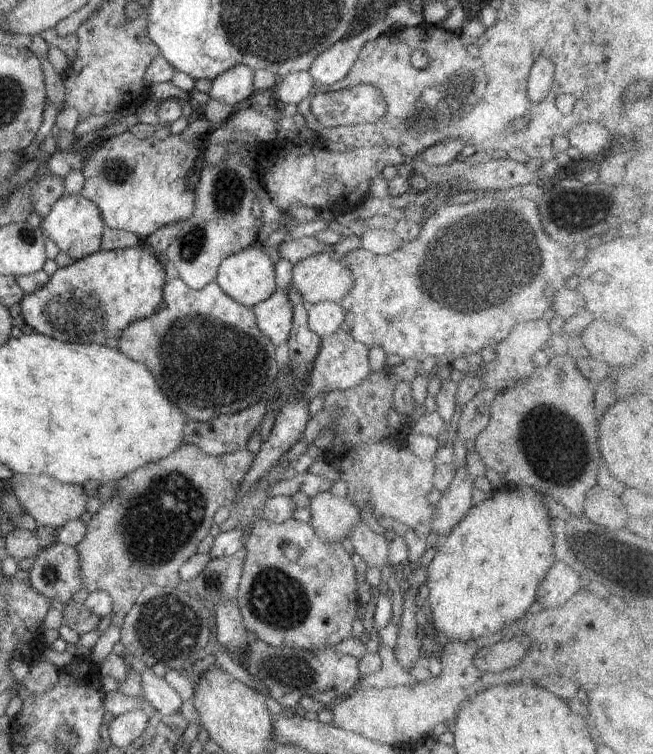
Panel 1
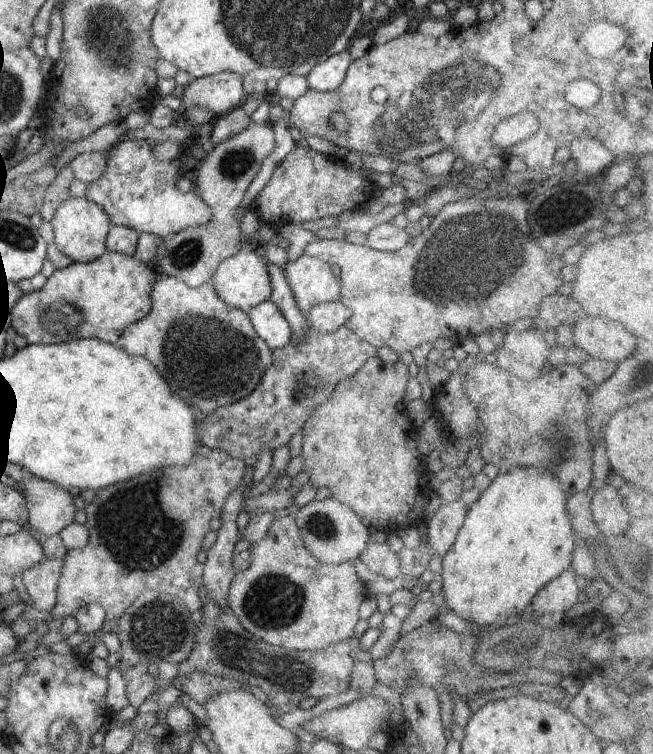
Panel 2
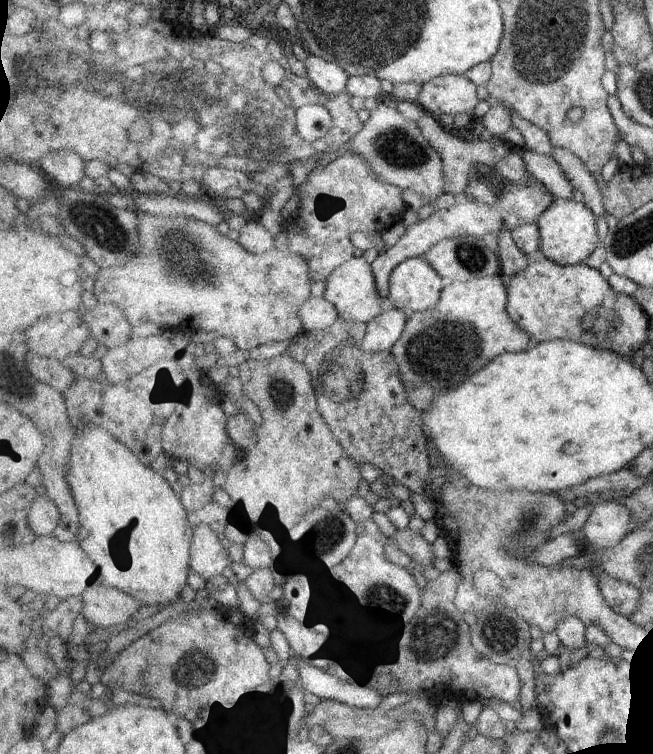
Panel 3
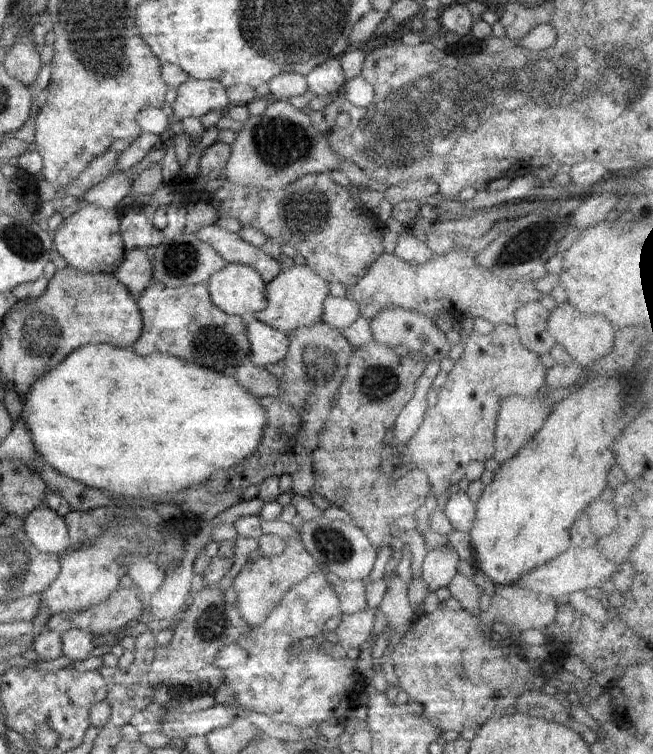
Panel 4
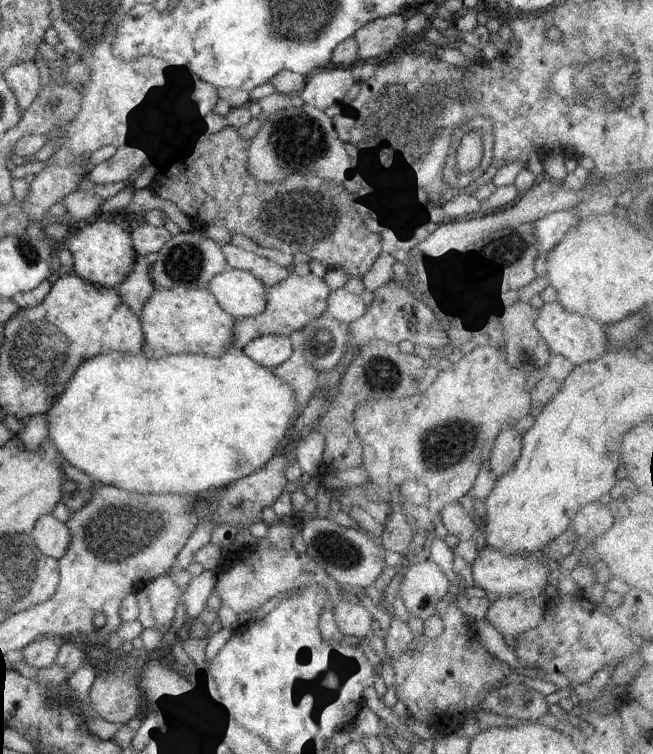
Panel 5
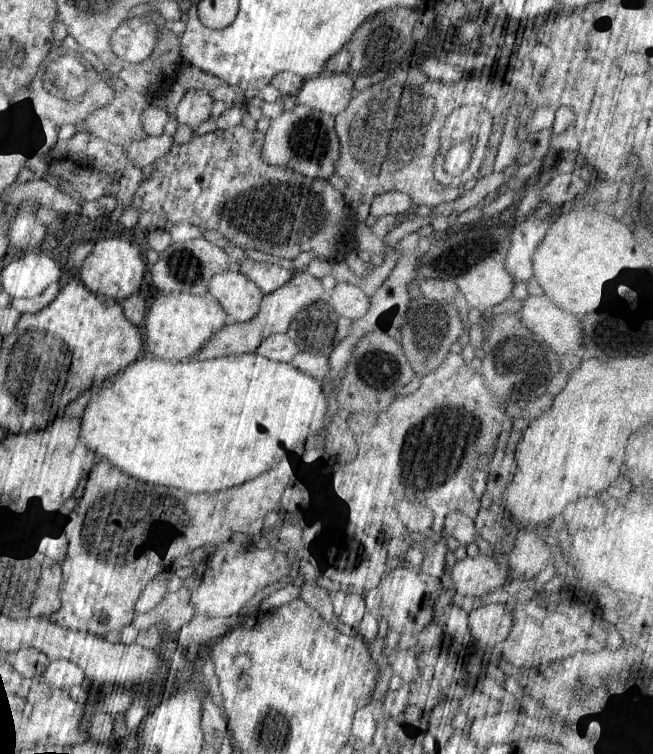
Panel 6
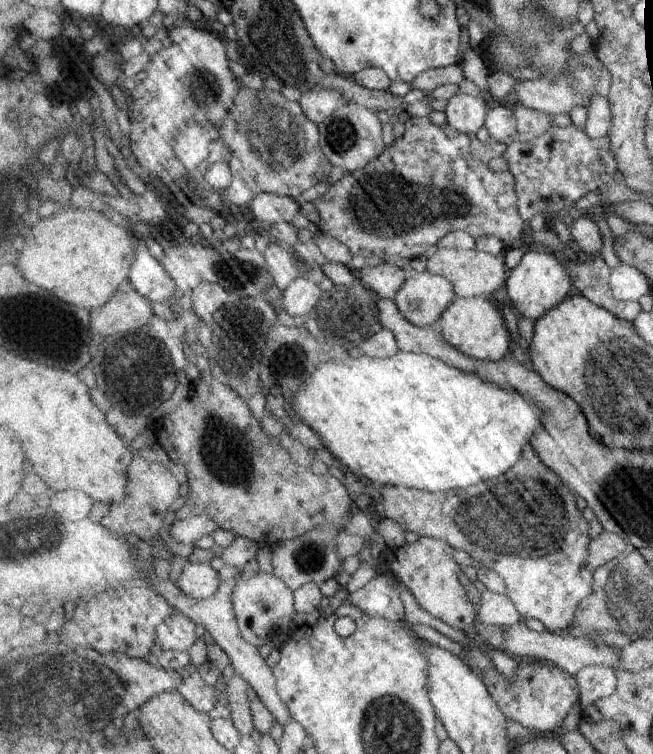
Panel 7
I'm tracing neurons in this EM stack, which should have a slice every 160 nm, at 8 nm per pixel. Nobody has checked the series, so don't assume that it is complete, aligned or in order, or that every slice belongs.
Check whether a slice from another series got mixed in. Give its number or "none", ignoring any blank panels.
none

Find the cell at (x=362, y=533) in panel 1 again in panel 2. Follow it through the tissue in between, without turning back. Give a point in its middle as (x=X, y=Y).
(x=380, y=560)

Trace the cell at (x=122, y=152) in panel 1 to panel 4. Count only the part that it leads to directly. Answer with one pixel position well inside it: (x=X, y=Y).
(x=235, y=251)

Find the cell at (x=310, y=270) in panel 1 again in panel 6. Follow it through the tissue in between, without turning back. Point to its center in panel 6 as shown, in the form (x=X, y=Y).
(x=278, y=309)

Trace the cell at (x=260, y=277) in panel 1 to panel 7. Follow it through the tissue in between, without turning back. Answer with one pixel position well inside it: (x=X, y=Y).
(x=422, y=298)

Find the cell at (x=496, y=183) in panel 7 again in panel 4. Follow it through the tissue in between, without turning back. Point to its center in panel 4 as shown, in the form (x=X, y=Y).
(x=315, y=215)

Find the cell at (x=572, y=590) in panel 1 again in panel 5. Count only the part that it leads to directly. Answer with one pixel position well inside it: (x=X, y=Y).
(x=510, y=616)

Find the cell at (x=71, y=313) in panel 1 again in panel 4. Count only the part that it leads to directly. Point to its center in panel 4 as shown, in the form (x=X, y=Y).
(x=77, y=309)

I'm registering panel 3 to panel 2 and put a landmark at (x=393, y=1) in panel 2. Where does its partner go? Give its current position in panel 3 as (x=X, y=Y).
(x=259, y=1)

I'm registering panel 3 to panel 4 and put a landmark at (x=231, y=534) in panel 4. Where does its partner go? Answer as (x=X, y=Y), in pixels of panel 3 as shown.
(x=421, y=534)

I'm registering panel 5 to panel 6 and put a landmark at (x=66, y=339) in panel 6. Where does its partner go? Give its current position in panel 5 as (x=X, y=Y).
(x=66, y=339)

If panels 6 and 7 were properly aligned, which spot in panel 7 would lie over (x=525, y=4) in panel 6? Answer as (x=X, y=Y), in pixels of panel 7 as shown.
(x=127, y=4)

